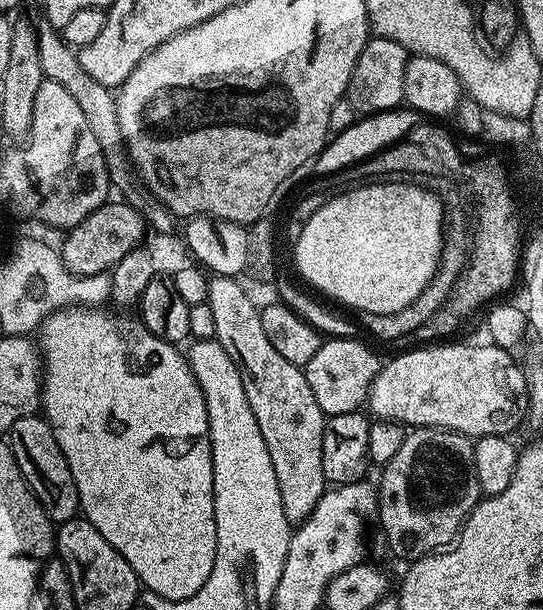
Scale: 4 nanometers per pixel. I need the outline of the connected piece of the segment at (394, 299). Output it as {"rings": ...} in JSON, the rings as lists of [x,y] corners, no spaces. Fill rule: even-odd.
{"rings":[[[385,179],[380,183],[361,183],[350,193],[344,191],[338,192],[336,195],[330,196],[326,200],[323,207],[319,207],[319,211],[315,211],[315,215],[311,215],[311,219],[307,219],[305,225],[300,226],[297,237],[297,246],[293,249],[293,257],[297,260],[297,269],[301,272],[301,277],[305,281],[310,281],[315,288],[321,293],[326,293],[329,297],[334,297],[337,301],[342,301],[345,305],[357,309],[361,313],[394,313],[403,307],[407,307],[407,303],[411,303],[419,295],[419,291],[423,291],[423,287],[427,287],[427,283],[437,274],[437,267],[441,263],[443,256],[443,244],[441,245],[441,228],[447,225],[445,218],[445,207],[442,205],[440,196],[436,192],[429,189],[420,189],[417,185],[408,185],[405,179]]]}

